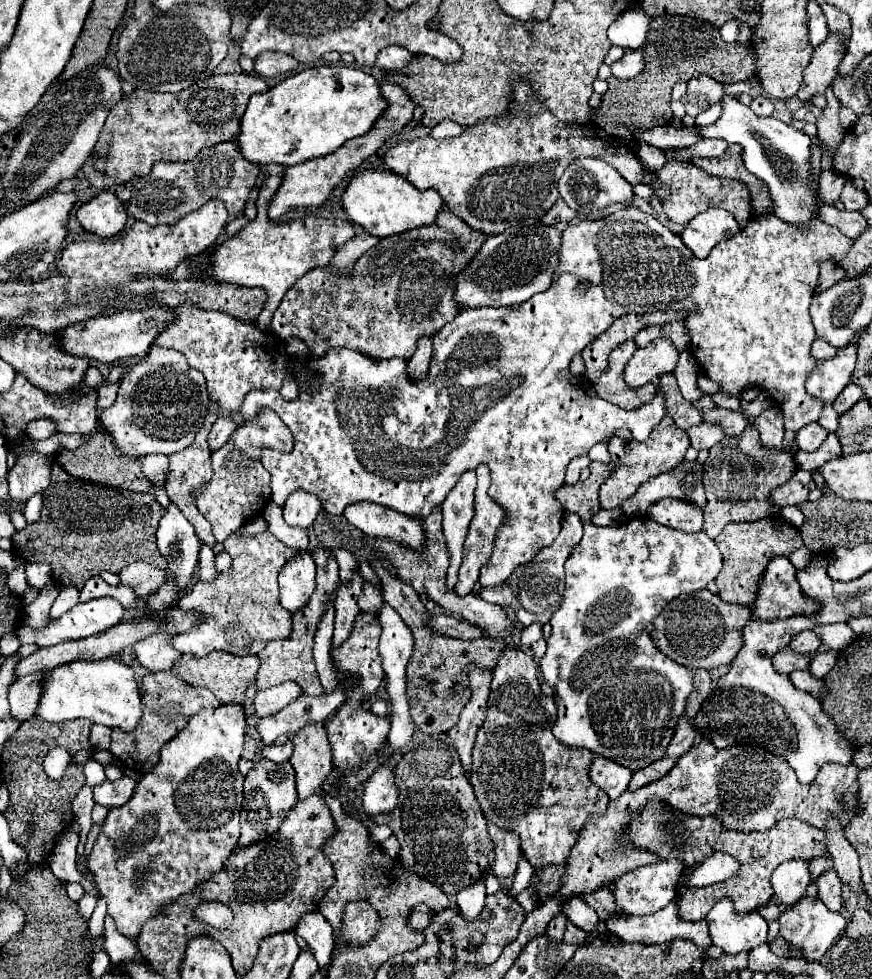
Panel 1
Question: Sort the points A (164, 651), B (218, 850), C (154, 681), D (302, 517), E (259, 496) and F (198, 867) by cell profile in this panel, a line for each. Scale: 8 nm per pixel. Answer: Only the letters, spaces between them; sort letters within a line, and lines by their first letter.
A
B F
C
D
E

